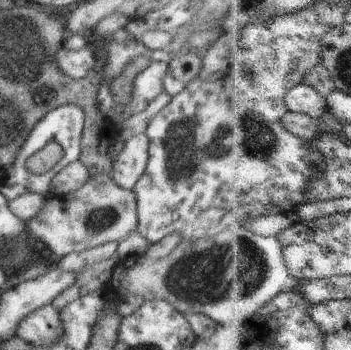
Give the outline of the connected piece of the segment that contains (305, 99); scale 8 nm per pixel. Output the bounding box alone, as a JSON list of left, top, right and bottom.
[287,85,330,119]

